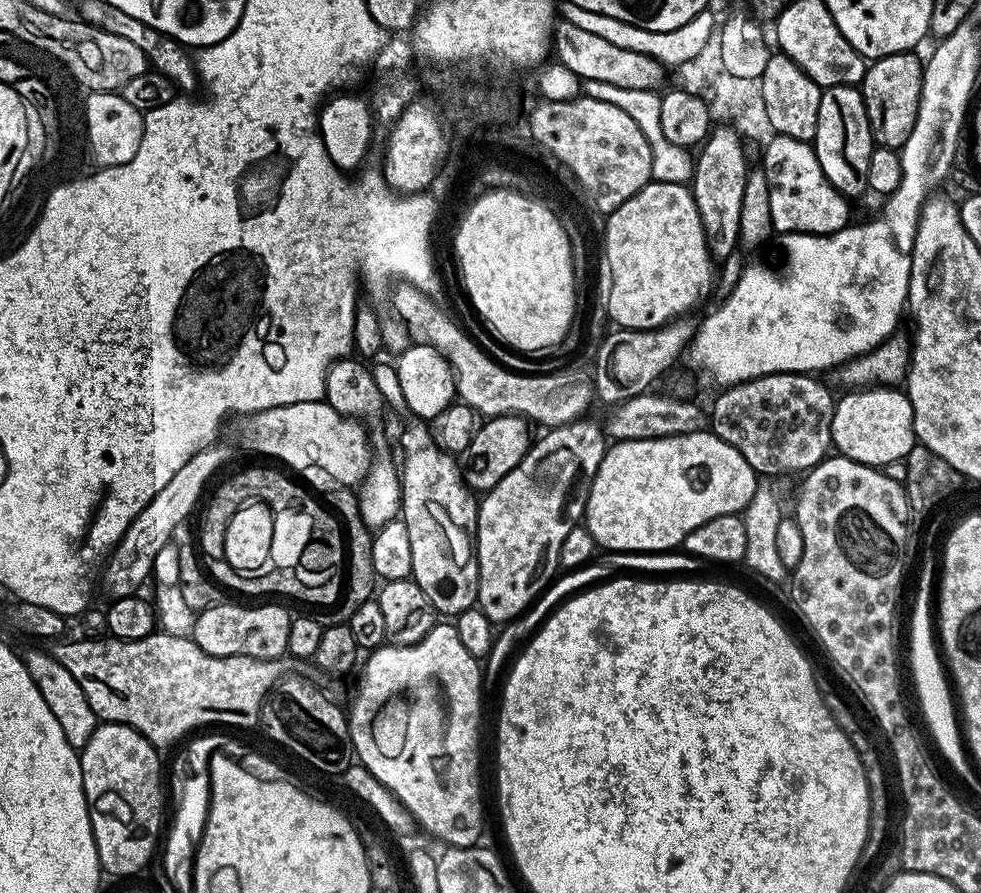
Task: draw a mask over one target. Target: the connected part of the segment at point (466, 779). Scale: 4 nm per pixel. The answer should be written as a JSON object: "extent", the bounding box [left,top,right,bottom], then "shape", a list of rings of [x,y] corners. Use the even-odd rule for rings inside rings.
{"extent":[346,622,484,848],"shape":[[[437,622],[422,638],[422,642],[414,642],[410,646],[398,646],[387,642],[380,645],[379,648],[373,648],[367,653],[362,667],[359,669],[360,681],[356,684],[356,697],[352,700],[352,705],[347,705],[346,715],[348,718],[348,733],[352,739],[352,750],[355,759],[386,790],[398,798],[398,802],[411,815],[417,825],[420,824],[436,840],[441,840],[441,845],[449,848],[471,848],[481,843],[480,835],[484,832],[484,800],[480,797],[480,684],[482,685],[482,664],[474,654],[470,654],[464,646],[461,639],[458,638],[458,630],[455,623]]]}

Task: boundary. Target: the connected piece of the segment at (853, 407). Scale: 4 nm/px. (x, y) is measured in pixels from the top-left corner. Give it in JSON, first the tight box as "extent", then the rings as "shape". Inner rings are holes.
{"extent":[832,386,917,469],"shape":[[[873,386],[858,388],[843,393],[845,396],[835,401],[832,422],[832,445],[837,453],[859,464],[883,469],[888,463],[907,460],[910,450],[917,444],[914,430],[914,410],[910,406],[907,391],[896,386]]]}

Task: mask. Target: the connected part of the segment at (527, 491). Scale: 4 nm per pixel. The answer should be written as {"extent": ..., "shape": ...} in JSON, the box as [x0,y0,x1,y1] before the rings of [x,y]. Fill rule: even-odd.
{"extent":[474,418,606,626],"shape":[[[581,418],[574,421],[573,424],[563,424],[557,428],[547,429],[543,433],[545,436],[537,444],[535,441],[529,447],[528,453],[522,458],[522,462],[518,462],[518,466],[514,466],[514,470],[510,470],[510,474],[506,474],[506,478],[502,478],[498,482],[498,486],[494,486],[489,492],[483,493],[482,499],[479,501],[476,509],[476,530],[474,533],[474,559],[478,562],[478,608],[493,625],[503,626],[508,621],[516,619],[517,616],[523,616],[532,607],[536,597],[548,587],[550,581],[557,575],[560,568],[562,541],[566,539],[566,534],[570,534],[572,528],[581,523],[584,507],[588,501],[588,487],[591,486],[594,474],[598,470],[606,451],[606,443],[604,444],[606,433],[601,421],[592,419]]]}

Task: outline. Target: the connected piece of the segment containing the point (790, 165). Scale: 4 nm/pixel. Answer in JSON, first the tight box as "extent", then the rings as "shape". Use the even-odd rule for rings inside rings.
{"extent":[762,134,849,238],"shape":[[[776,134],[769,144],[763,145],[762,152],[766,182],[770,182],[770,218],[777,233],[809,232],[819,238],[848,227],[849,201],[822,174],[815,147],[809,141]]]}

